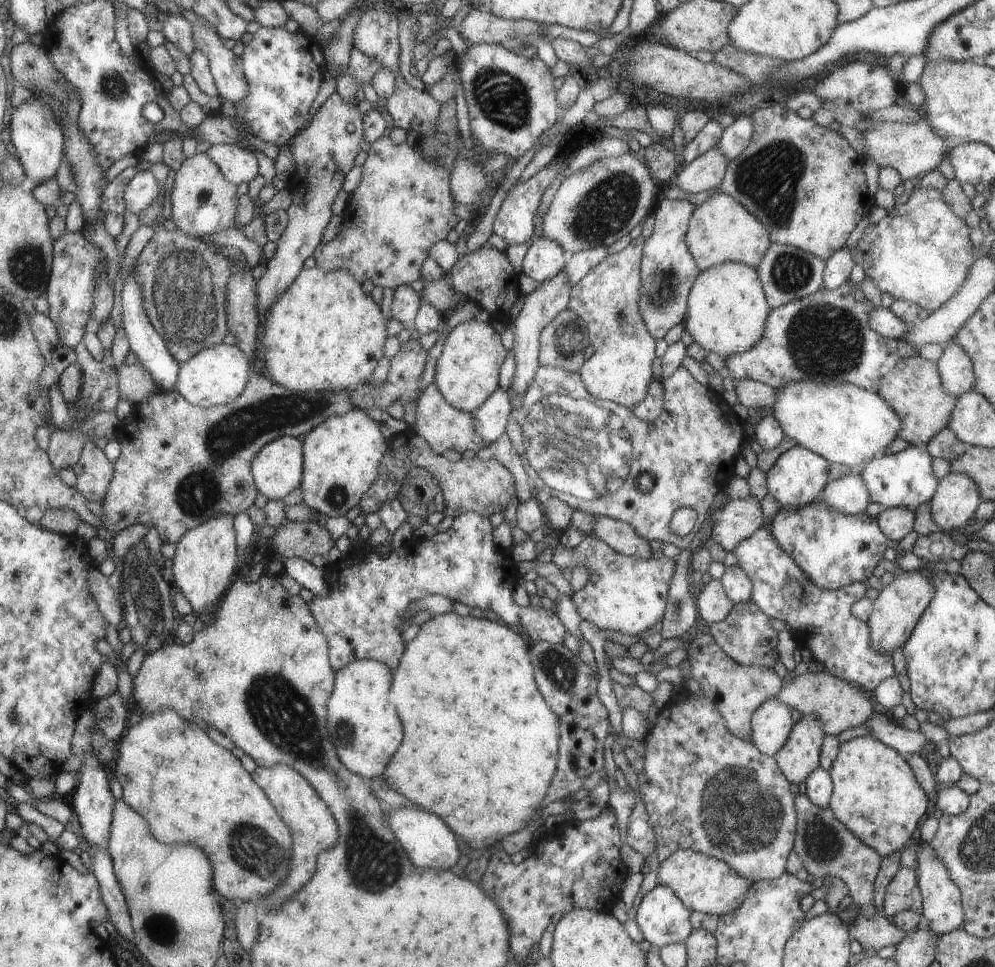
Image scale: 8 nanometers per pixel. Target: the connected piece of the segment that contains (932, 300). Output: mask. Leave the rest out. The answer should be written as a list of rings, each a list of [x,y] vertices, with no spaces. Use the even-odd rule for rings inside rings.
[[[925,187],[913,190],[904,204],[894,205],[877,223],[867,224],[856,246],[849,249],[849,254],[855,269],[862,271],[863,277],[870,277],[880,293],[887,293],[893,299],[907,300],[931,313],[958,293],[959,286],[974,265],[971,245],[969,228],[964,220],[951,212],[941,191]]]

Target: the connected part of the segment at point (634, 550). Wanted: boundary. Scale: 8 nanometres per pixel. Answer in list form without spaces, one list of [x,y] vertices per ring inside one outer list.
[[[597,516],[597,519],[594,529],[591,530],[591,535],[606,543],[611,550],[635,559],[652,558],[653,550],[648,542],[637,536],[629,524],[605,516]]]

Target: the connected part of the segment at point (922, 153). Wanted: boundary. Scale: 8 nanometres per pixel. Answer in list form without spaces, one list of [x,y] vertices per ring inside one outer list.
[[[922,120],[905,124],[899,122],[870,121],[871,126],[865,134],[861,135],[864,142],[863,156],[871,159],[881,167],[891,166],[899,172],[902,181],[913,179],[916,181],[920,176],[937,169],[937,165],[945,156],[949,157],[952,146],[947,146],[938,135],[931,131],[930,124]]]

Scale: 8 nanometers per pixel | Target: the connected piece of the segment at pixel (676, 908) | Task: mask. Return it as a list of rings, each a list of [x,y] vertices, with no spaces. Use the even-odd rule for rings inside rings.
[[[656,885],[649,890],[635,914],[635,922],[649,945],[659,949],[671,943],[683,943],[690,937],[689,912],[673,891]]]

